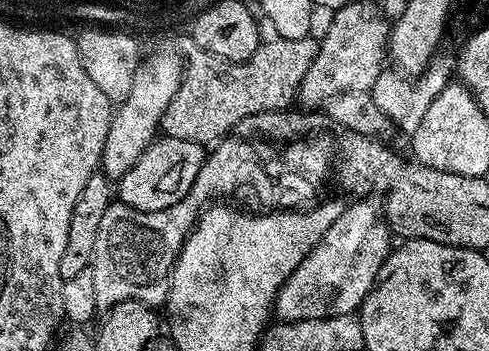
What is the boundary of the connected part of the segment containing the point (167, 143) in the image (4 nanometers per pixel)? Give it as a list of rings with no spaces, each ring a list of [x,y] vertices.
[[[161,136],[149,145],[126,175],[118,178],[119,204],[129,205],[138,211],[162,211],[166,207],[174,207],[174,203],[181,201],[188,189],[194,187],[194,179],[198,179],[205,156],[203,144],[190,139]]]

